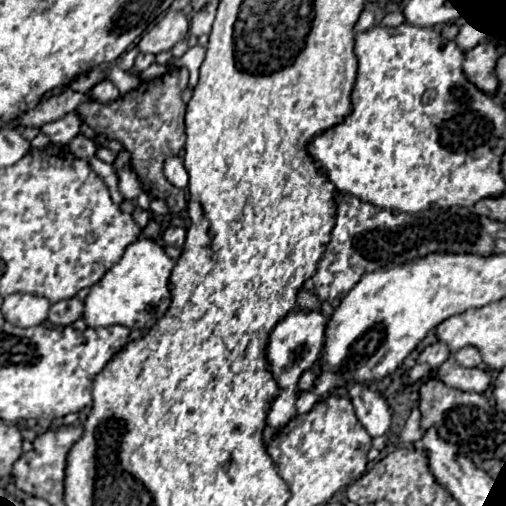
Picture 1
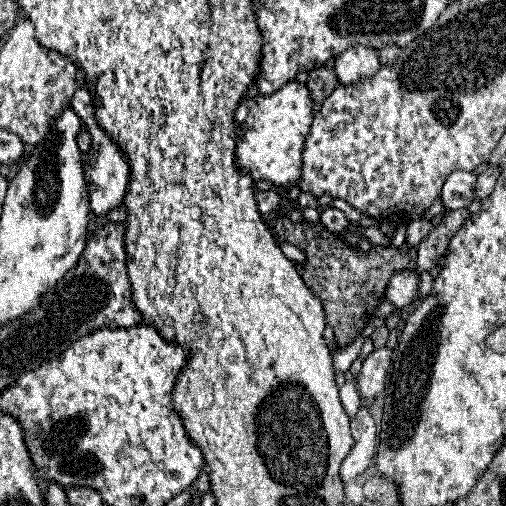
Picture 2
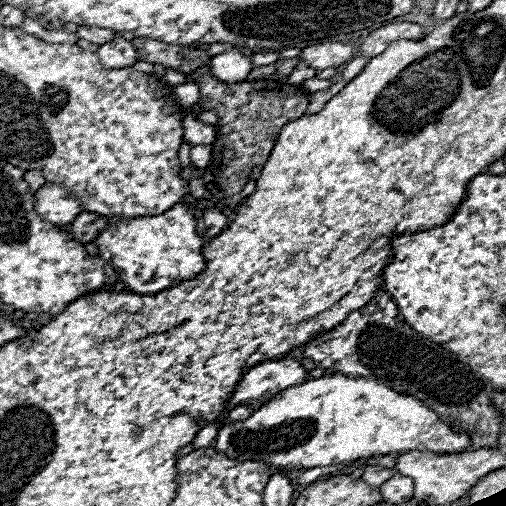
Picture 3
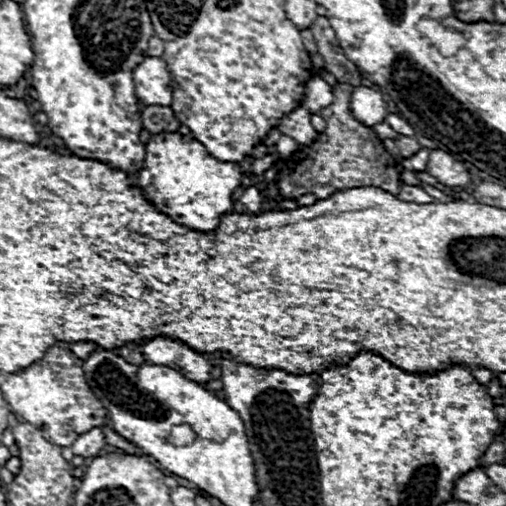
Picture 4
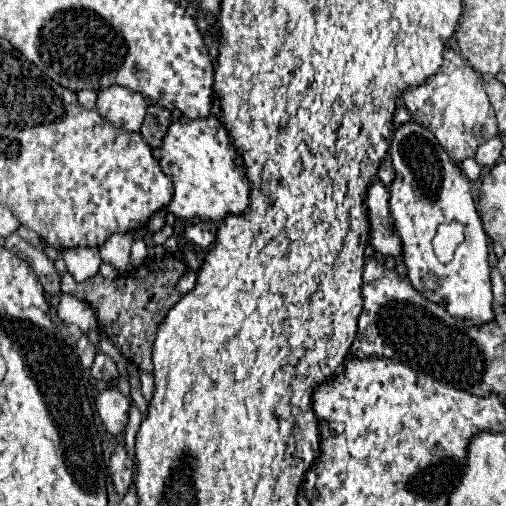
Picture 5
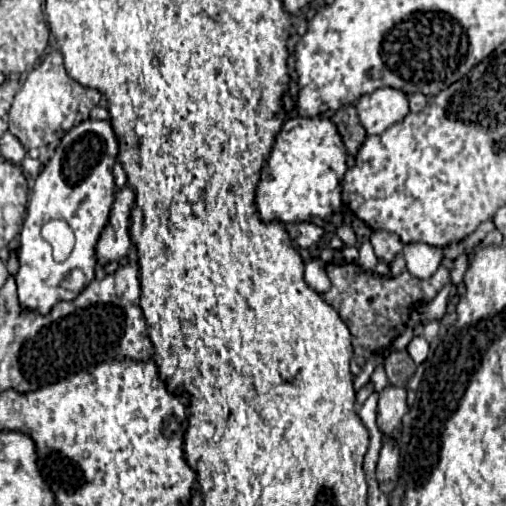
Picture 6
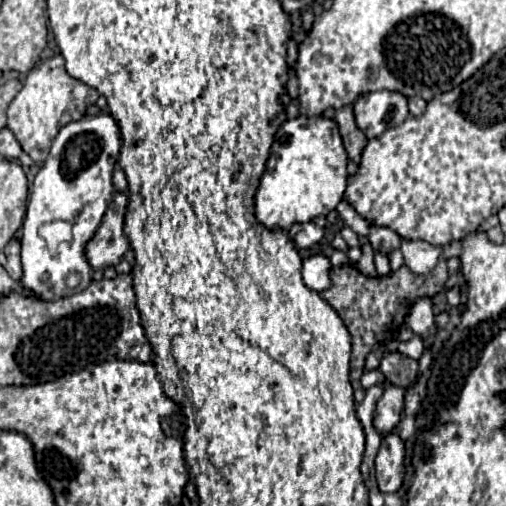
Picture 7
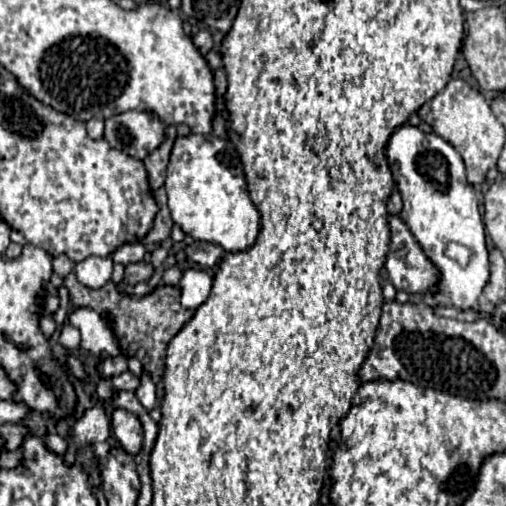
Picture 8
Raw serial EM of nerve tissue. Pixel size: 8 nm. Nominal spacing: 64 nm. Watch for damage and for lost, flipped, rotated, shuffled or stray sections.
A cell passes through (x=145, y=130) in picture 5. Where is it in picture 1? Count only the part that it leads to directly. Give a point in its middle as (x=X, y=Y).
(x=65, y=313)

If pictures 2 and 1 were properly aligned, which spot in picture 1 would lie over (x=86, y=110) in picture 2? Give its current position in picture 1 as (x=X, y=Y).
(x=284, y=405)

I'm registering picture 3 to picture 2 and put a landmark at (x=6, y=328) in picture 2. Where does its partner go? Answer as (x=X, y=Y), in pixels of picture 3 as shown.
(x=442, y=405)

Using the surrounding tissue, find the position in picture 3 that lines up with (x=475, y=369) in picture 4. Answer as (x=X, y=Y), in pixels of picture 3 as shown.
(x=491, y=175)

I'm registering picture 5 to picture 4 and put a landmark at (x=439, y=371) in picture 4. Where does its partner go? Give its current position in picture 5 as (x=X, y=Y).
(x=306, y=467)

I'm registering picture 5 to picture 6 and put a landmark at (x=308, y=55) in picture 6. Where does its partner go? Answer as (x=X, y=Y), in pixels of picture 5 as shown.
(x=197, y=55)

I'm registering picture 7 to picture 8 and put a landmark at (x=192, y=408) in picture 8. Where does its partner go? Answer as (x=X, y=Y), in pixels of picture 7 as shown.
(x=319, y=389)

